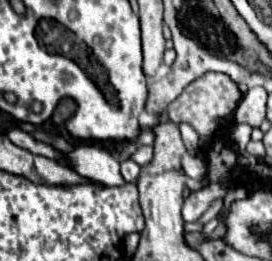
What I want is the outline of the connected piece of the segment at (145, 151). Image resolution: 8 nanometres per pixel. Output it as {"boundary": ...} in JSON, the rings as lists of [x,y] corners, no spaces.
{"boundary":[[[140,146],[140,148],[132,154],[132,160],[134,160],[134,162],[138,162],[138,164],[142,166],[142,164],[150,162],[150,160],[152,160],[152,156],[154,156],[154,148],[152,148],[152,146]]]}

